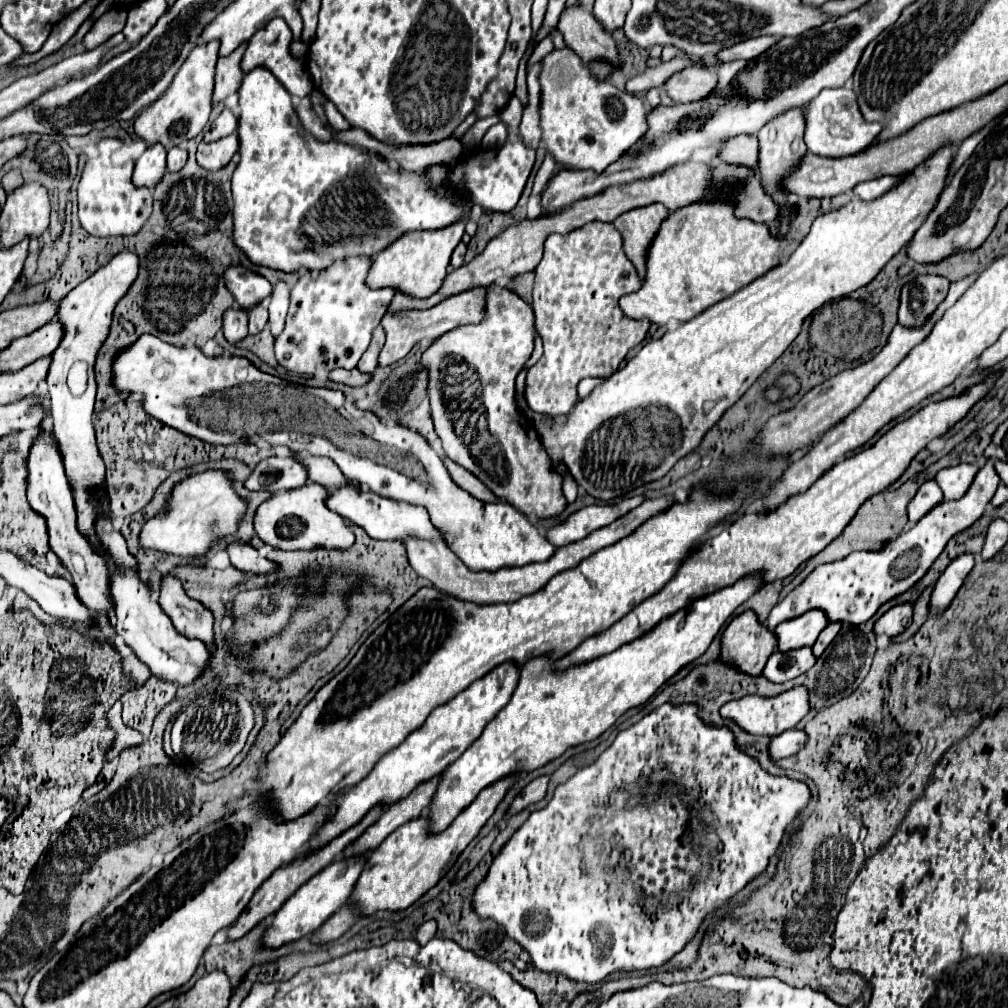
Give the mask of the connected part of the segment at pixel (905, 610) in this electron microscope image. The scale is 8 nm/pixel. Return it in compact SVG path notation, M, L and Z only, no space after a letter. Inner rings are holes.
M900 604L876 620L874 632L876 636L886 634L888 638L894 638L902 634L910 626L910 622L912 622L912 604Z

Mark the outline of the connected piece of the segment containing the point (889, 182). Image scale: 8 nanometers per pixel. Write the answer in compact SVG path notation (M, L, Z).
M884 176L884 178L876 178L872 182L862 182L854 188L854 194L860 200L876 200L884 192L888 192L892 186L896 186L900 180L902 180L902 176Z

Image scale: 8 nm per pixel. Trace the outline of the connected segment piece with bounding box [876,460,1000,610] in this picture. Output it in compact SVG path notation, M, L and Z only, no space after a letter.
M988 460L980 468L980 472L976 474L970 490L960 500L944 500L932 512L928 512L928 516L924 516L914 528L910 528L908 532L902 532L902 536L898 536L896 540L890 542L890 550L888 550L890 552L890 574L888 574L886 580L876 580L876 590L878 590L876 610L884 602L888 602L888 600L904 594L906 590L910 590L930 570L930 566L942 554L948 540L952 536L956 536L958 532L966 530L968 526L972 526L982 516L986 504L992 500L992 496L998 488L998 484L1000 484L1000 478L996 476L992 460Z

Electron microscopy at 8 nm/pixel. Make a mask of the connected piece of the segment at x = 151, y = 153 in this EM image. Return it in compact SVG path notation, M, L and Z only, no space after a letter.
M160 144L150 146L136 162L132 182L138 188L154 188L166 172L166 150Z

